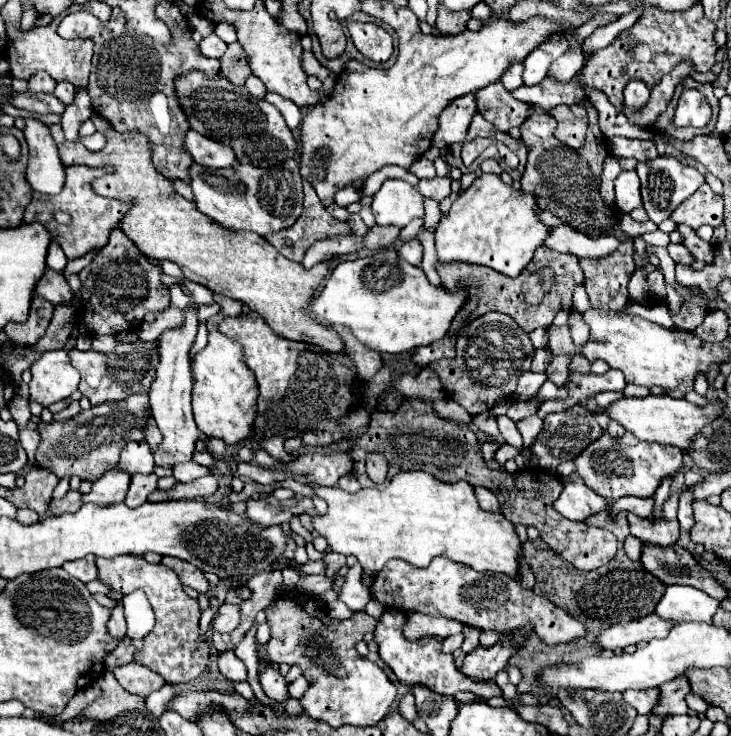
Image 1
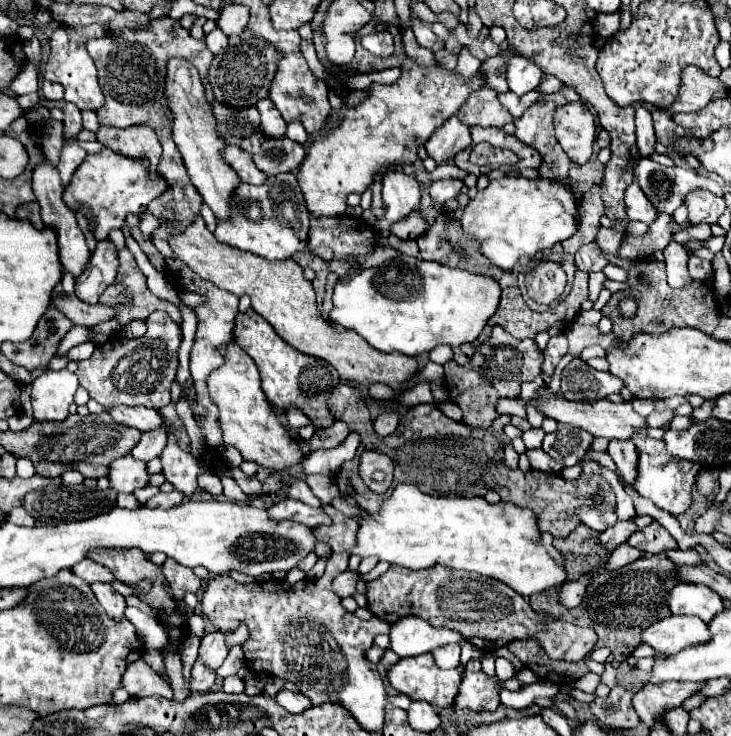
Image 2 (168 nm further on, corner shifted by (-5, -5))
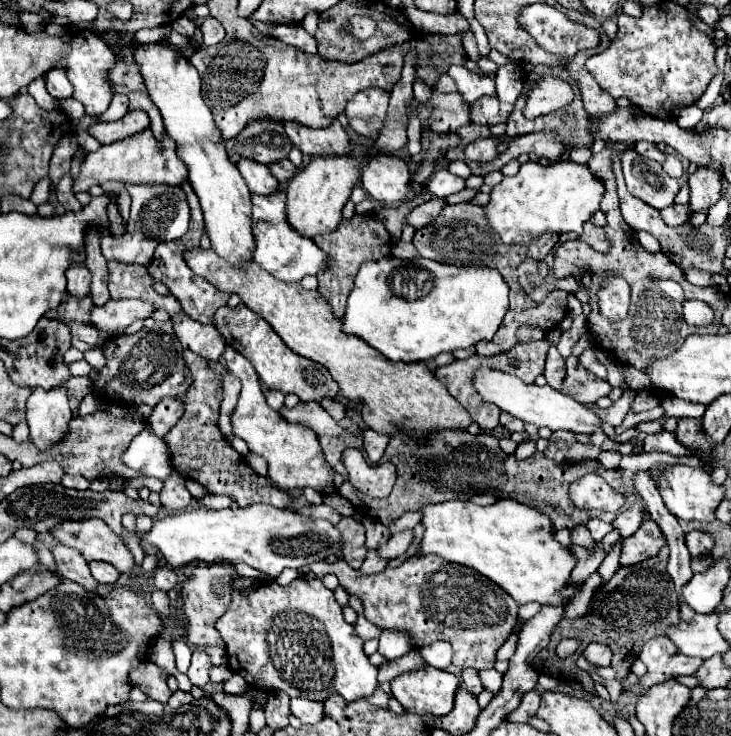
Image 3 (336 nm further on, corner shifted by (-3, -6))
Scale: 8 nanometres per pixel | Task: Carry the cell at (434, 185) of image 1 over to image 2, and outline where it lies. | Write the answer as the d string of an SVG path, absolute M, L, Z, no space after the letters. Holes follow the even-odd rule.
M449 178L449 180L435 180L435 182L429 186L429 192L431 192L431 198L433 198L439 206L443 206L447 200L455 198L461 188L463 188L463 180Z

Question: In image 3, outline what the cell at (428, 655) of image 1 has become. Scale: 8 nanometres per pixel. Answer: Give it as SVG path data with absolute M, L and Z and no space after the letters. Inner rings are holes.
M421 667L407 671L391 681L393 697L411 713L427 711L435 717L447 715L453 709L453 697L459 687L459 679L453 673Z

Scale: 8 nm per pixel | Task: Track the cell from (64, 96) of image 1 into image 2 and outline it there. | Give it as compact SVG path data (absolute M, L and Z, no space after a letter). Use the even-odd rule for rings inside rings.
M67 104L63 108L63 114L65 114L65 118L63 118L63 138L73 140L73 138L77 138L77 134L83 128L81 126L81 110L77 106Z

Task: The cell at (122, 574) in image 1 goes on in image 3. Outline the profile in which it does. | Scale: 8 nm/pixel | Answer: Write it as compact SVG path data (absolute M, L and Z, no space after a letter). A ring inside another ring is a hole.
M99 519L61 523L51 533L59 543L77 549L85 561L111 563L119 573L131 573L135 567L129 547Z

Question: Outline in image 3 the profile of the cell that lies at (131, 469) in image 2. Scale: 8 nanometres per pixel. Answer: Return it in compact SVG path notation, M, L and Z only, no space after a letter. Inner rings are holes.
M145 427L123 453L123 463L145 477L165 479L171 471L169 451L163 439L151 435L151 429Z

